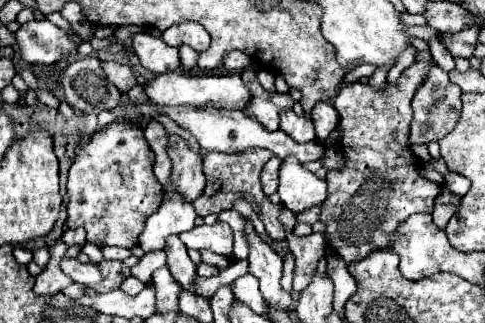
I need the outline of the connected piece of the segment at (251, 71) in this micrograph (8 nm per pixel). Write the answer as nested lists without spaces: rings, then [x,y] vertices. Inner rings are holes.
[[[250,66],[242,76],[246,86],[252,90],[252,102],[244,112],[250,112],[252,118],[256,118],[258,122],[262,122],[268,130],[278,130],[280,126],[280,112],[286,108],[294,106],[294,100],[290,98],[290,94],[270,94],[266,92],[258,78],[258,68]]]

